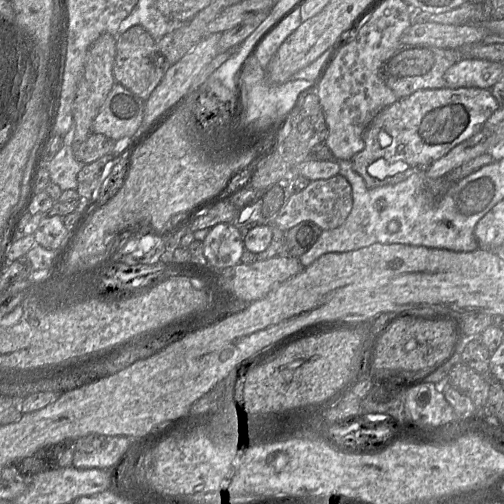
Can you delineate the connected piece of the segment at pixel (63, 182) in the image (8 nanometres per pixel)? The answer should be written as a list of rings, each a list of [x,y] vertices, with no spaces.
[[[71,130],[63,137],[62,148],[51,161],[46,163],[50,181],[58,185],[62,191],[77,190],[78,173],[86,165],[75,158],[72,145],[73,131]]]

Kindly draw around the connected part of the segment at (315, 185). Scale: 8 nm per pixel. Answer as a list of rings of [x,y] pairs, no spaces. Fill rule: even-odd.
[[[342,175],[328,179],[314,180],[299,192],[294,192],[275,219],[275,225],[283,230],[289,230],[295,225],[310,221],[322,230],[330,230],[342,225],[349,216],[353,206],[352,188],[349,181]]]

